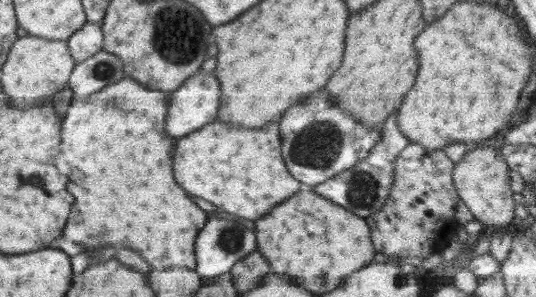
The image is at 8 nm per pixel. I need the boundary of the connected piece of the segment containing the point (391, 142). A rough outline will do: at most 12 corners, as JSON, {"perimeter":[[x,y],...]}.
{"perimeter":[[386,118],[382,142],[352,170],[314,185],[366,218],[389,199],[396,158],[411,142]]}

